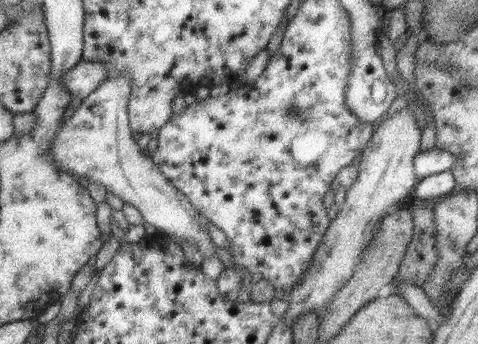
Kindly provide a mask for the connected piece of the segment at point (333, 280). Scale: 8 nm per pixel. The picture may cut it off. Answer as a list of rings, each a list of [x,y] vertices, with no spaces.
[[[398,104],[397,113],[385,119],[373,131],[364,147],[358,163],[355,182],[346,188],[345,198],[334,219],[329,222],[322,239],[311,258],[311,264],[301,275],[301,281],[289,292],[287,310],[281,314],[279,323],[291,327],[293,319],[307,309],[321,310],[333,294],[348,281],[361,260],[361,251],[379,226],[384,214],[392,211],[396,202],[407,203],[419,178],[414,173],[413,158],[418,154],[421,129],[415,121],[413,105]]]

